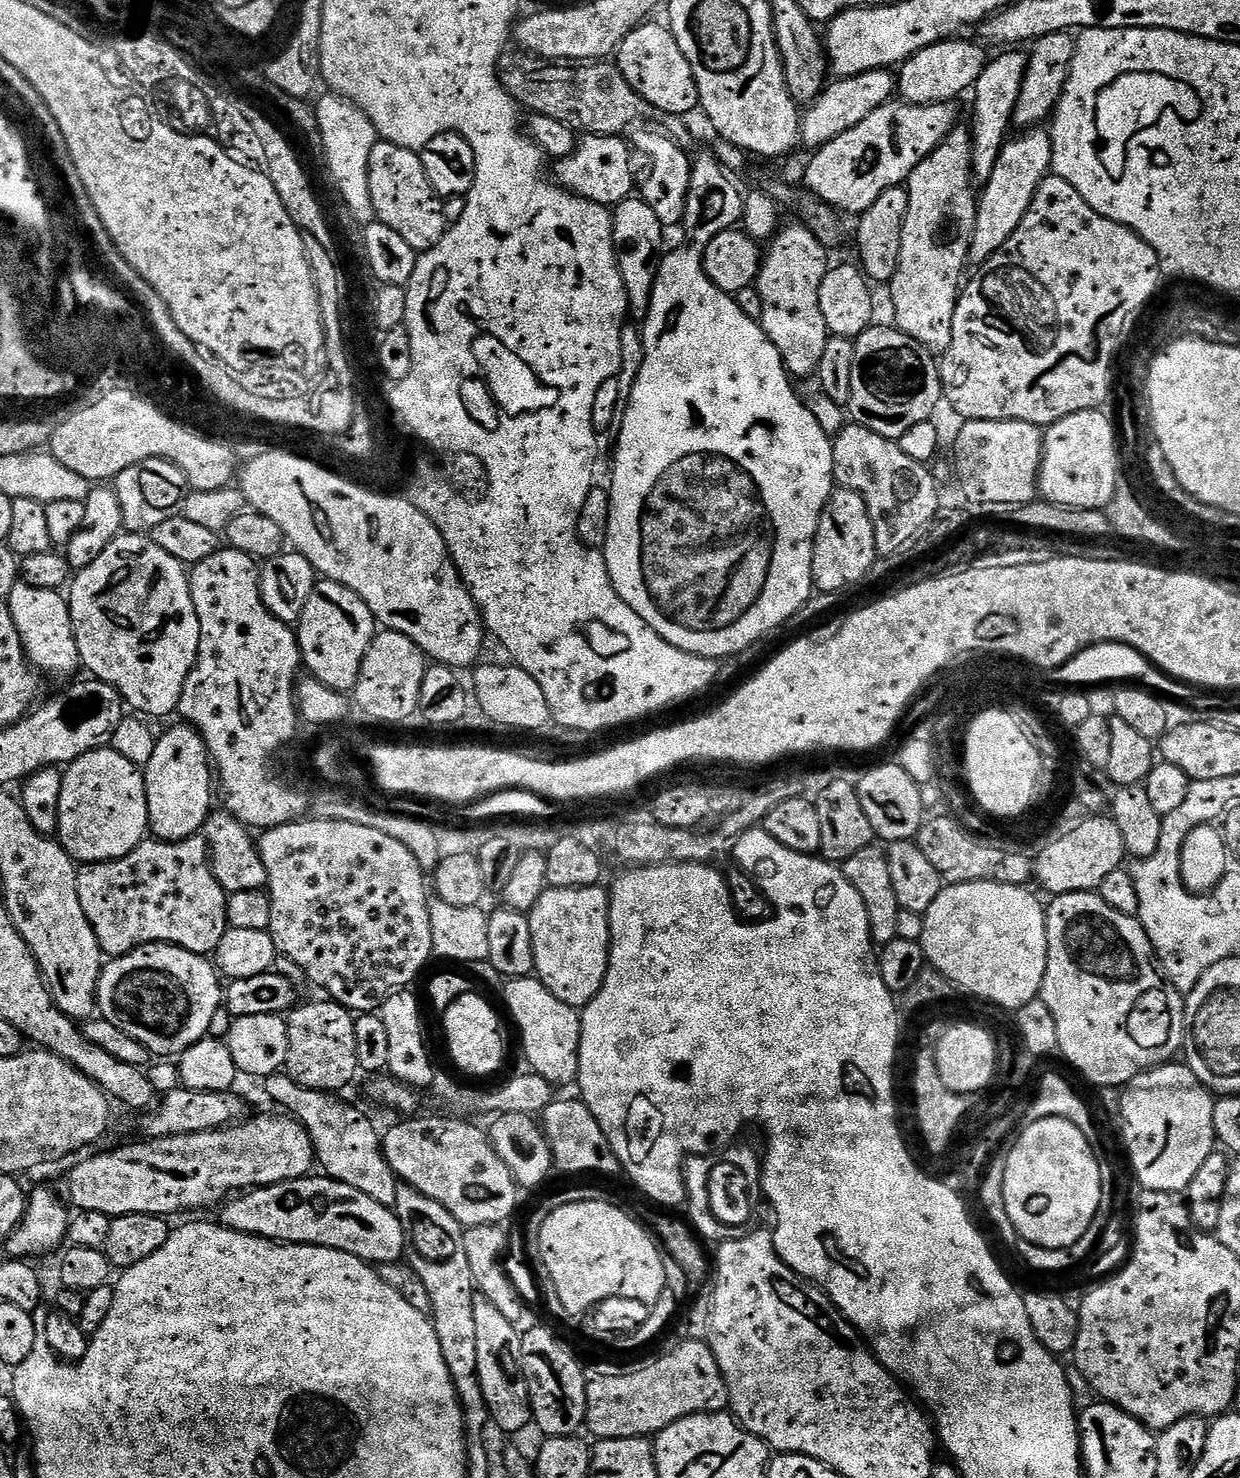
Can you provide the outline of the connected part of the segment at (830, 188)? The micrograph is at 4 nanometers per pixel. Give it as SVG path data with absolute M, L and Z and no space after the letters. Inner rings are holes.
M900 98L878 106L878 110L870 114L870 118L862 118L858 126L846 130L846 134L838 134L838 138L811 153L812 161L804 172L803 183L830 207L845 213L863 214L867 208L874 206L874 202L878 202L883 192L901 187L909 174L957 127L958 120L952 107L951 103L910 104Z

